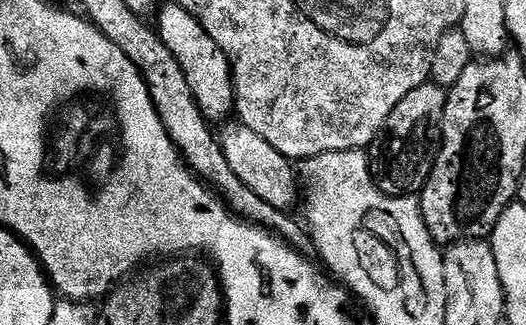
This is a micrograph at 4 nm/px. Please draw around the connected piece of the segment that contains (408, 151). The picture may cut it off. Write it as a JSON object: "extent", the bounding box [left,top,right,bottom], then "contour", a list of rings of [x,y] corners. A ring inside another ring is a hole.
{"extent":[371,82,448,196],"contour":[[[434,82],[417,86],[417,90],[409,90],[409,94],[405,94],[405,98],[393,106],[393,114],[389,114],[379,132],[379,139],[371,143],[371,176],[387,196],[415,196],[426,186],[433,153],[443,131],[447,93],[448,89]]]}

